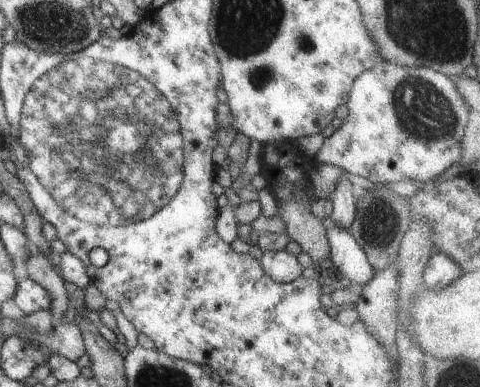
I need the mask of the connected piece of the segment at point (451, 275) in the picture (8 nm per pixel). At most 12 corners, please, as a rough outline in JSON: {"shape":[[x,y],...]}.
{"shape":[[437,251],[422,271],[424,286],[439,291],[459,279],[462,269]]}

